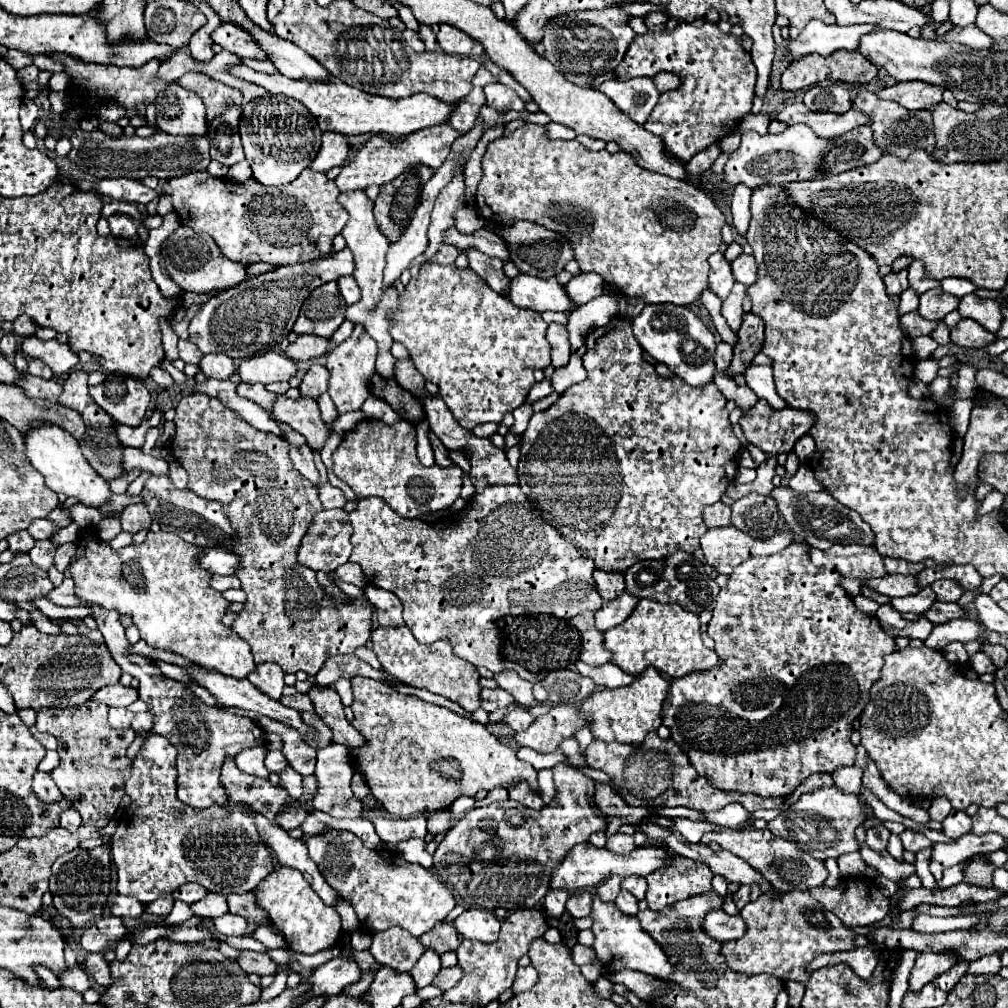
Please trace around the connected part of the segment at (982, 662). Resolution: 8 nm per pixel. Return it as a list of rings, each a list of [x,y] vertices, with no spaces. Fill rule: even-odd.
[[[977,651],[969,657],[969,663],[971,667],[981,675],[981,673],[995,673],[995,665],[991,663],[991,659],[983,653],[983,651]]]

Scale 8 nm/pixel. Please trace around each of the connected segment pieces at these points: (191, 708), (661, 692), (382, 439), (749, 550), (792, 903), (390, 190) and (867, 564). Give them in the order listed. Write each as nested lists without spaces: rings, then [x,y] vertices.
[[[65,579],[59,587],[55,587],[47,597],[55,605],[63,607],[75,607],[83,605],[91,609],[91,617],[97,621],[99,631],[105,637],[105,643],[109,645],[109,651],[113,659],[121,665],[123,671],[133,675],[139,681],[139,699],[149,705],[149,713],[153,715],[153,727],[151,733],[163,735],[169,743],[173,743],[179,751],[177,755],[177,797],[197,809],[205,809],[211,805],[223,805],[227,803],[227,791],[223,791],[223,783],[219,781],[221,767],[227,757],[239,755],[243,749],[251,749],[255,745],[265,745],[265,733],[263,729],[251,721],[249,717],[231,715],[225,711],[219,711],[215,707],[205,705],[199,701],[191,691],[183,687],[183,683],[177,683],[173,679],[167,679],[161,675],[161,671],[147,659],[129,653],[129,641],[125,637],[125,629],[119,621],[117,611],[103,611],[103,607],[95,607],[91,603],[83,603],[81,599],[75,599],[75,583],[73,579]]]
[[[645,669],[631,685],[617,689],[595,691],[587,701],[581,703],[579,715],[589,719],[589,731],[599,741],[617,741],[637,745],[643,743],[649,731],[657,731],[661,727],[661,707],[667,695],[669,681],[661,677],[657,669]]]
[[[375,419],[361,421],[349,431],[333,453],[333,471],[361,497],[381,497],[401,517],[415,519],[431,511],[449,509],[461,493],[463,471],[455,467],[423,467],[415,451],[415,427],[407,421],[385,425]]]
[[[729,525],[723,529],[709,529],[701,537],[701,549],[705,561],[717,571],[731,575],[737,565],[753,555],[773,555],[789,547],[793,537],[785,531],[777,531],[769,539],[753,539],[751,535]]]
[[[791,891],[777,899],[761,895],[757,901],[747,903],[747,907],[741,909],[741,917],[747,923],[745,935],[737,941],[721,943],[721,949],[727,965],[745,975],[767,973],[781,981],[806,984],[811,974],[806,972],[805,966],[817,955],[855,949],[855,933],[843,927],[843,923],[807,891]]]
[[[417,167],[381,187],[379,197],[375,199],[373,213],[375,221],[379,221],[379,231],[389,239],[389,243],[395,243],[395,239],[399,239],[399,235],[403,235],[403,231],[407,229],[411,211],[415,211],[419,203],[421,185],[431,175],[433,169]]]
[[[833,545],[827,551],[809,549],[809,559],[816,567],[825,567],[841,573],[843,577],[855,577],[859,581],[869,577],[887,575],[883,561],[875,547],[865,545]]]

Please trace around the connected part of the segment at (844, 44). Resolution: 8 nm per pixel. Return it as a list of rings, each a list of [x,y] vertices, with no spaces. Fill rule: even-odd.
[[[811,19],[807,27],[797,35],[797,39],[783,39],[781,29],[773,27],[773,37],[777,47],[789,55],[789,59],[799,59],[811,53],[829,57],[833,51],[849,49],[855,51],[859,37],[875,29],[873,25],[851,25],[851,27],[839,27],[839,25],[825,25],[819,19]]]

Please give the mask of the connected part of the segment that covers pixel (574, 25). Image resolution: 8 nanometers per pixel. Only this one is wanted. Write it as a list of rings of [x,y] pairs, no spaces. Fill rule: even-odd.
[[[605,7],[599,11],[571,11],[571,15],[557,15],[549,19],[543,27],[541,45],[545,47],[545,57],[565,75],[567,81],[575,85],[587,85],[599,71],[613,71],[623,59],[631,39],[633,29],[627,27],[629,15],[617,7]]]

